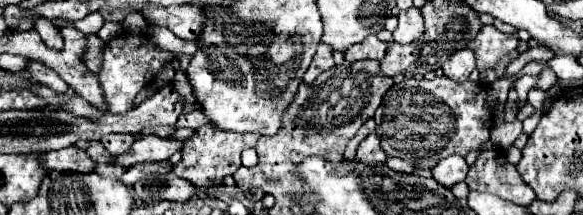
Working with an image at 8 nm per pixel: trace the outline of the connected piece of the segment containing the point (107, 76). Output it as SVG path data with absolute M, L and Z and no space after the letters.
M117 35L103 49L103 67L97 77L105 91L105 99L111 113L127 113L129 109L133 109L135 95L149 83L149 79L155 79L155 75L159 75L159 71L177 57L175 53L161 51L145 35L141 35L137 43L139 45L135 45L135 35Z

